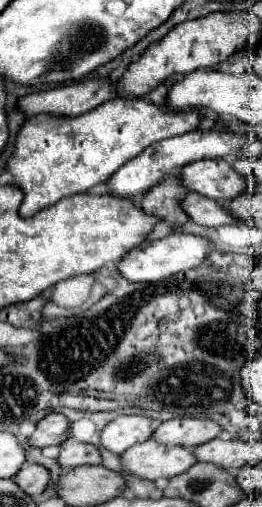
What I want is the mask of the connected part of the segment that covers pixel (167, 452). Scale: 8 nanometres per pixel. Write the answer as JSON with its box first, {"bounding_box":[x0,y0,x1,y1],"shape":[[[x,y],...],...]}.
{"bounding_box":[120,438,196,480],"shape":[[[152,438],[128,448],[120,456],[124,472],[144,478],[144,480],[158,480],[158,478],[174,478],[176,474],[188,470],[196,464],[192,450],[182,446],[164,446],[154,442]]]}

